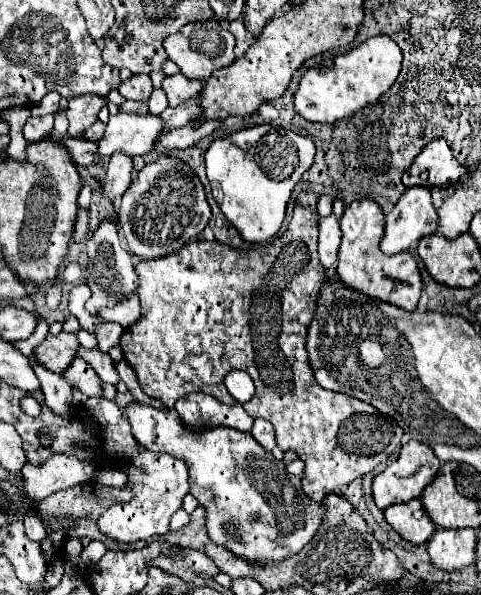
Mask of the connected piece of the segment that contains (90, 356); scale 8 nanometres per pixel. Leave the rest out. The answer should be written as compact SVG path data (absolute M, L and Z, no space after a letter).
M80 348L78 350L78 356L82 356L86 362L90 362L90 366L96 370L96 374L108 382L108 384L116 384L120 382L120 376L114 368L114 362L112 358L106 354L106 352L100 352L100 350L86 350L86 348Z

